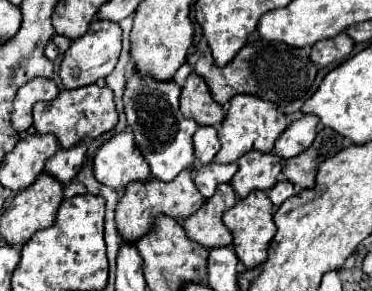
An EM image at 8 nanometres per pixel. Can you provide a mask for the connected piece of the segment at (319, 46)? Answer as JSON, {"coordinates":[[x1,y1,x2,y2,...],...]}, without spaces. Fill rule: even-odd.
{"coordinates":[[343,32,335,38,327,38,327,40,319,40,313,48,311,48,311,62,315,66,331,66,331,64,339,64,343,62,351,50,353,50,355,42]]}

